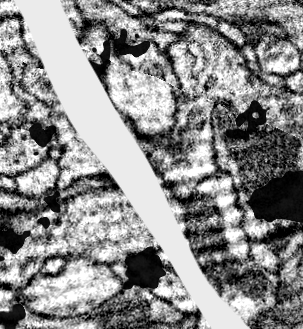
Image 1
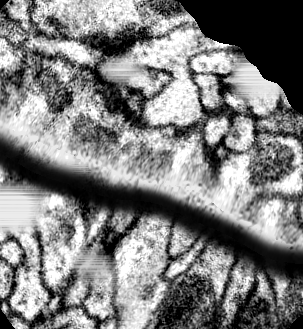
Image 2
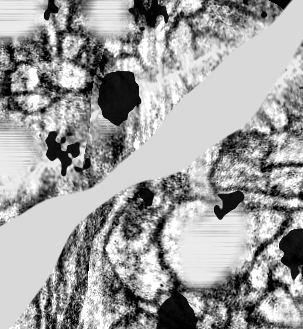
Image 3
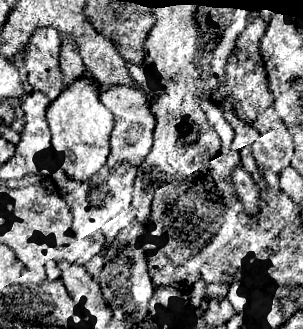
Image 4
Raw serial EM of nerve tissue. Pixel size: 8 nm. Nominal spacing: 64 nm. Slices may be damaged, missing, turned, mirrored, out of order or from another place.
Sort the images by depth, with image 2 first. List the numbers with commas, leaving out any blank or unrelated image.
2, 3, 4, 1

